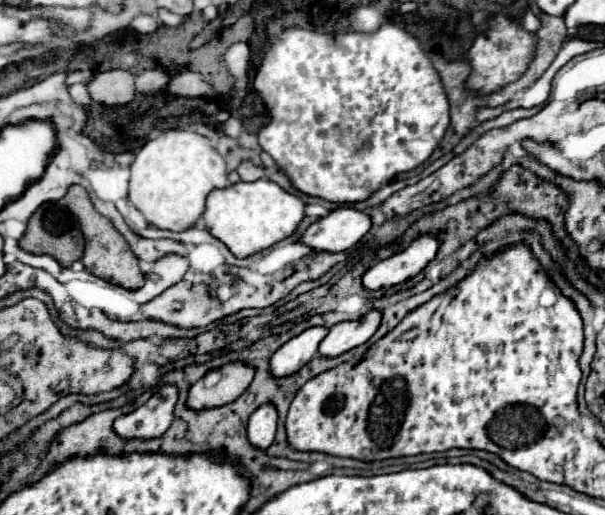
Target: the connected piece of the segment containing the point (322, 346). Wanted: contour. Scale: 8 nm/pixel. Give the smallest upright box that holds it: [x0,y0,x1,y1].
[317,311,381,357]

